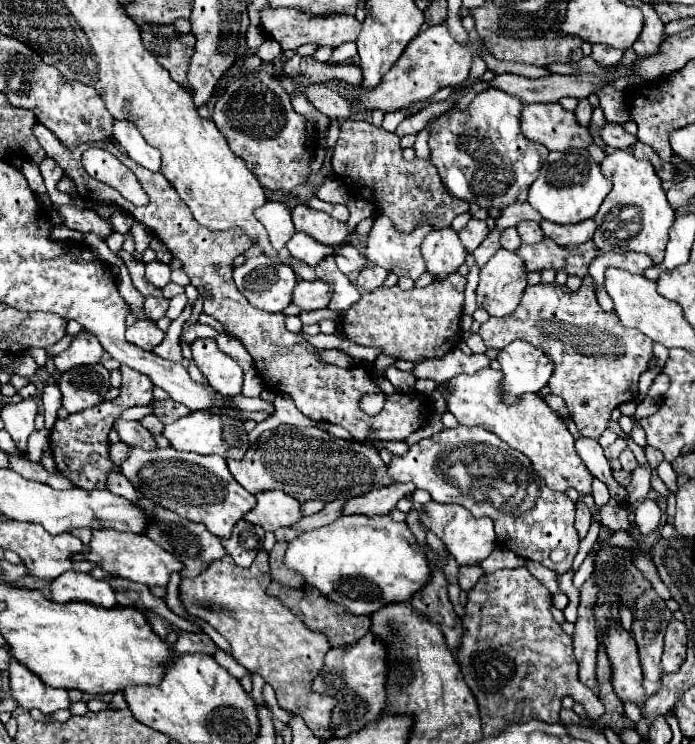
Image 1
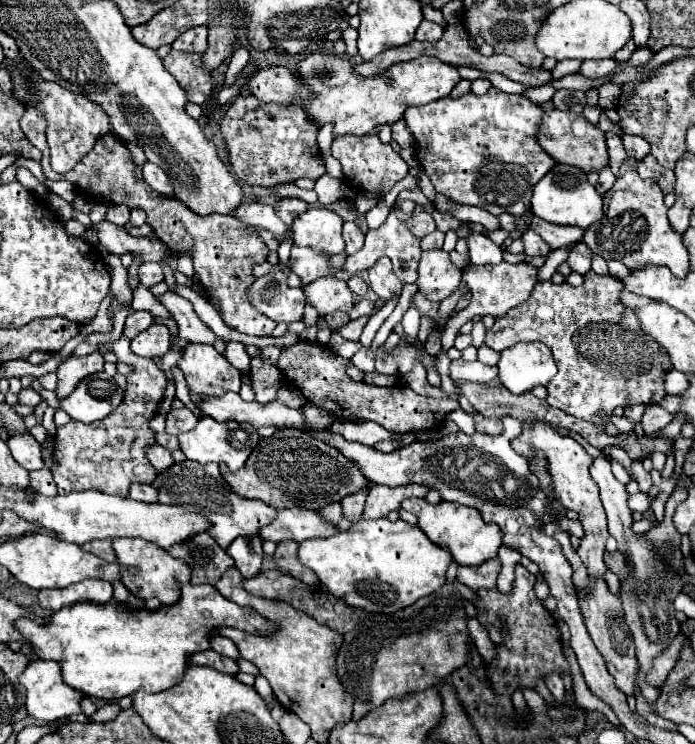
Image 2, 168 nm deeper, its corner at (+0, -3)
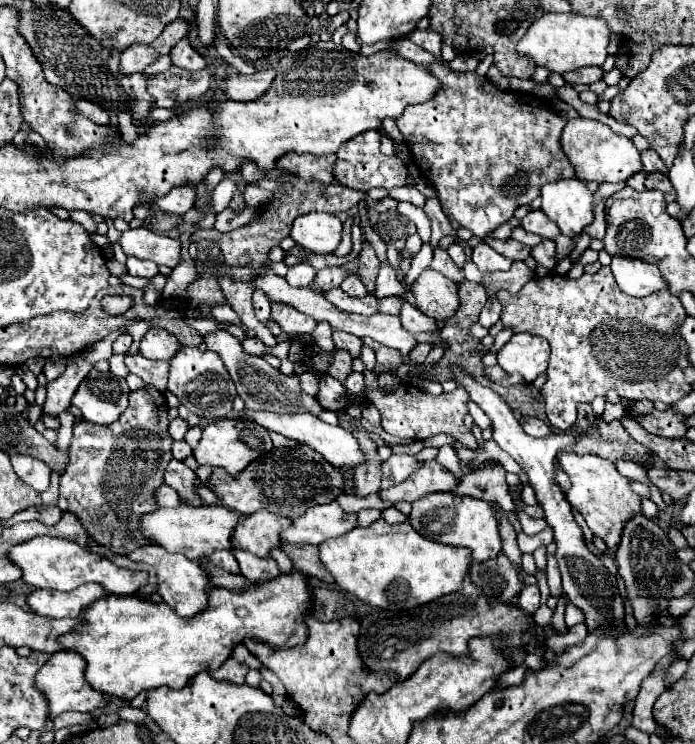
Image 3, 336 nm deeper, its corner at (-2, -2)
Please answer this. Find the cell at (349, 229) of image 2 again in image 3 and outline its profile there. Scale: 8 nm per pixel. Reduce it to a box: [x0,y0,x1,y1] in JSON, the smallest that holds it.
[359,244,379,294]

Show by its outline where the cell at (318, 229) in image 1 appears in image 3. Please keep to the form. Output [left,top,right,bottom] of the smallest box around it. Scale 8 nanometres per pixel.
[291,212,341,254]

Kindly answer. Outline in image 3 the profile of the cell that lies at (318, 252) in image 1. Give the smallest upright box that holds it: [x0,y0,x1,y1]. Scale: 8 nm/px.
[285,264,315,286]

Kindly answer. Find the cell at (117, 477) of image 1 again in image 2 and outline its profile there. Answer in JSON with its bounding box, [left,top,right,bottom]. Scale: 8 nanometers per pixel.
[129,483,157,503]

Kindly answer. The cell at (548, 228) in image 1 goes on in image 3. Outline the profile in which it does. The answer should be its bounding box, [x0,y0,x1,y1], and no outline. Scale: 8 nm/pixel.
[521,210,559,240]

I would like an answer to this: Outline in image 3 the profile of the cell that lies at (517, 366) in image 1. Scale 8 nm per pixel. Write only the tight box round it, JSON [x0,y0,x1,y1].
[497,334,549,382]

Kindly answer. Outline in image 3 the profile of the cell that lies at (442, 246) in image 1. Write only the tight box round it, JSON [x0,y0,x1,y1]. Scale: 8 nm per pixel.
[411,268,459,322]

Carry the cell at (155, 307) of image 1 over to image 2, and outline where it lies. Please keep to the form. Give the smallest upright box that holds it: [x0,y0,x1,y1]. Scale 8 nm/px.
[123,311,155,337]

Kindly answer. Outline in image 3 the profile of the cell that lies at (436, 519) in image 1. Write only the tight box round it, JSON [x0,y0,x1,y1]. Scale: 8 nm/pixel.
[409,492,501,562]

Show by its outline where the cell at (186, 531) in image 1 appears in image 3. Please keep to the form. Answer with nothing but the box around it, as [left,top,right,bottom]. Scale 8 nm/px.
[209,550,241,574]

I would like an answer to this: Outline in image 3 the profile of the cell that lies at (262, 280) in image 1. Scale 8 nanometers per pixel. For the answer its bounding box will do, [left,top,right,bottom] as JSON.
[271,304,317,334]

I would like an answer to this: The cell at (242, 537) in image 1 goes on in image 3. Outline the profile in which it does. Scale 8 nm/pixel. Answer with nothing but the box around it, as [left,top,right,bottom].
[233,550,279,584]

